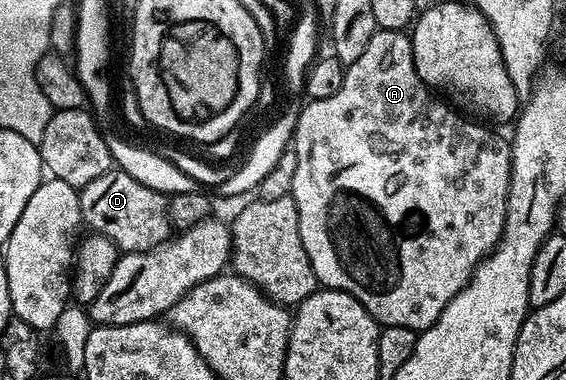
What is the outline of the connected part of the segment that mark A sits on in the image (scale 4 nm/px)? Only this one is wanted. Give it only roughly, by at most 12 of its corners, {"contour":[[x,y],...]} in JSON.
{"contour":[[378,28],[298,109],[319,286],[432,327],[502,238],[509,140]]}

